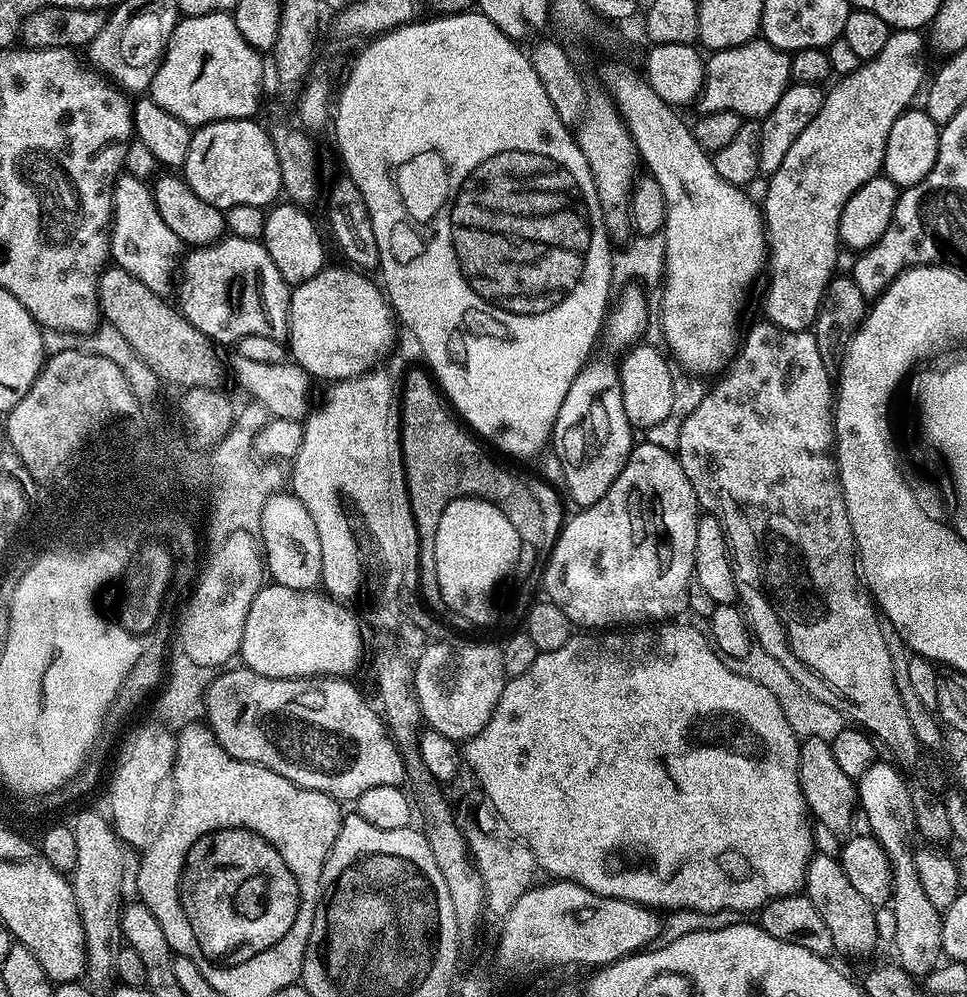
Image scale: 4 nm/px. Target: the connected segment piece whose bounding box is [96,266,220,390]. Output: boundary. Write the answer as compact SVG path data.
M108 266L96 277L96 297L100 303L100 315L158 374L161 382L168 380L180 390L207 388L215 385L220 376L220 366L212 354L211 341L181 316L179 309L167 304L161 293L147 288L134 274L115 266Z

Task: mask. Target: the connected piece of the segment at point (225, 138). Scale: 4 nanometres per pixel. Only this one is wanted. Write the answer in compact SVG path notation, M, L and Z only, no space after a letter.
M252 118L219 120L203 124L193 131L190 154L186 154L182 177L203 201L221 210L230 206L267 209L277 199L275 196L281 195L278 154L268 136L267 127L256 122Z

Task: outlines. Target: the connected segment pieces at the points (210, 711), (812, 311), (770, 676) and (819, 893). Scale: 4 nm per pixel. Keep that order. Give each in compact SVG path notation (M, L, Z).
M236 667L221 671L204 694L206 723L226 754L249 760L251 764L261 764L263 768L282 774L282 778L290 778L290 782L300 788L318 790L337 798L343 797L344 776L356 776L361 789L396 784L405 779L403 759L381 715L364 701L363 694L351 684L351 679L298 676L295 680L275 680L259 676L249 668Z
M901 28L893 31L891 36L886 39L886 46L883 46L876 57L872 60L863 61L860 67L848 76L839 77L836 80L837 84L832 89L829 87L825 91L822 110L818 110L818 114L814 114L814 122L810 122L810 126L806 126L806 130L802 130L802 134L798 134L794 146L790 146L790 150L787 152L786 158L782 158L782 166L778 166L778 170L771 173L769 180L772 181L769 182L768 189L764 192L764 204L762 203L762 215L766 229L766 277L768 276L768 293L764 296L764 312L768 315L765 317L771 323L778 325L779 328L803 332L811 329L816 321L816 315L819 314L824 292L836 272L836 253L842 244L840 238L842 210L846 206L846 202L850 202L850 194L854 194L854 190L866 186L866 182L870 182L874 177L881 175L884 166L884 155L886 154L886 138L890 134L890 126L894 126L894 122L898 122L900 115L908 111L910 105L915 101L912 99L916 95L919 97L922 89L925 87L924 44L926 48L926 40L925 37L923 40L920 35L919 31L911 28Z
M759 645L752 646L746 659L726 658L725 664L736 674L749 677L751 681L758 681L774 694L774 698L778 698L786 720L799 739L817 736L831 742L846 726L845 718L840 712L834 710L828 703L814 699L813 695L805 687L800 686L799 682L776 658L771 656L768 651L761 649Z
M816 852L808 863L803 891L814 902L814 910L822 914L822 922L826 922L826 930L830 930L832 947L839 952L868 952L878 944L875 930L876 908L862 898L850 878L846 878L846 870L842 870L839 859Z

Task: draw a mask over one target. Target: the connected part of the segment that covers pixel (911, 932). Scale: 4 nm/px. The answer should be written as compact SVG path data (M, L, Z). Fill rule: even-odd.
M874 762L869 766L866 770L866 774L862 774L858 778L858 804L862 809L862 816L864 812L864 816L868 819L868 828L867 831L871 833L871 835L875 836L876 841L880 843L882 846L882 850L886 850L886 858L890 862L890 866L892 867L892 898L890 901L890 907L892 908L895 915L895 925L897 927L897 938L894 943L894 949L896 949L895 959L898 961L901 968L904 968L908 971L912 976L917 978L923 978L928 975L929 972L932 971L933 968L937 967L941 963L942 953L944 951L944 947L942 946L942 922L944 921L941 909L938 909L934 906L934 902L930 902L929 896L926 894L925 888L922 886L922 878L918 878L918 860L917 857L912 857L912 836L914 840L914 833L916 832L916 815L914 814L914 806L912 805L912 799L910 798L910 784L909 781L904 781L902 777L900 777L901 769L899 767L891 768L888 764L880 764L881 762Z

